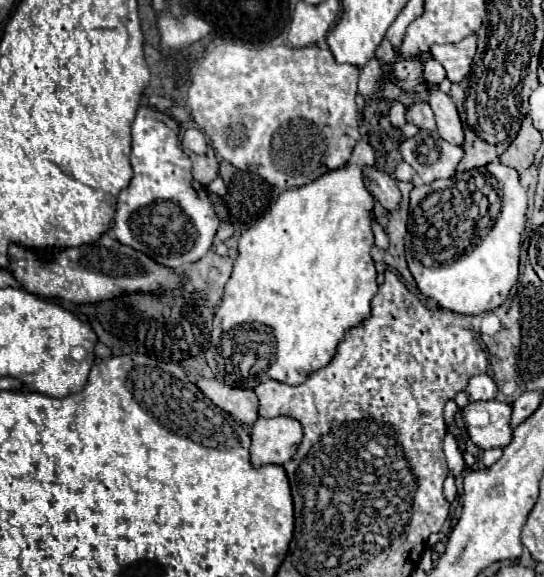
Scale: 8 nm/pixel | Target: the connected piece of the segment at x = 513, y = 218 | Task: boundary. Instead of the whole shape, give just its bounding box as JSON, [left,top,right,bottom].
[406,162,528,314]

